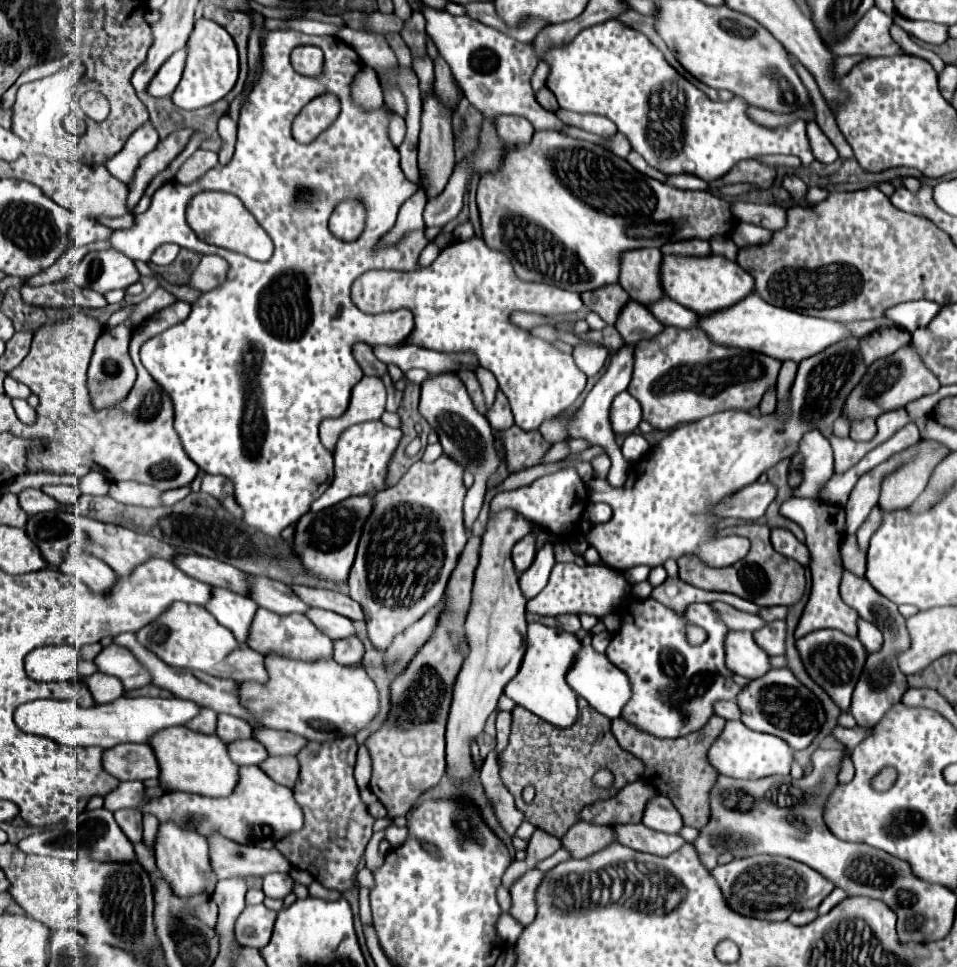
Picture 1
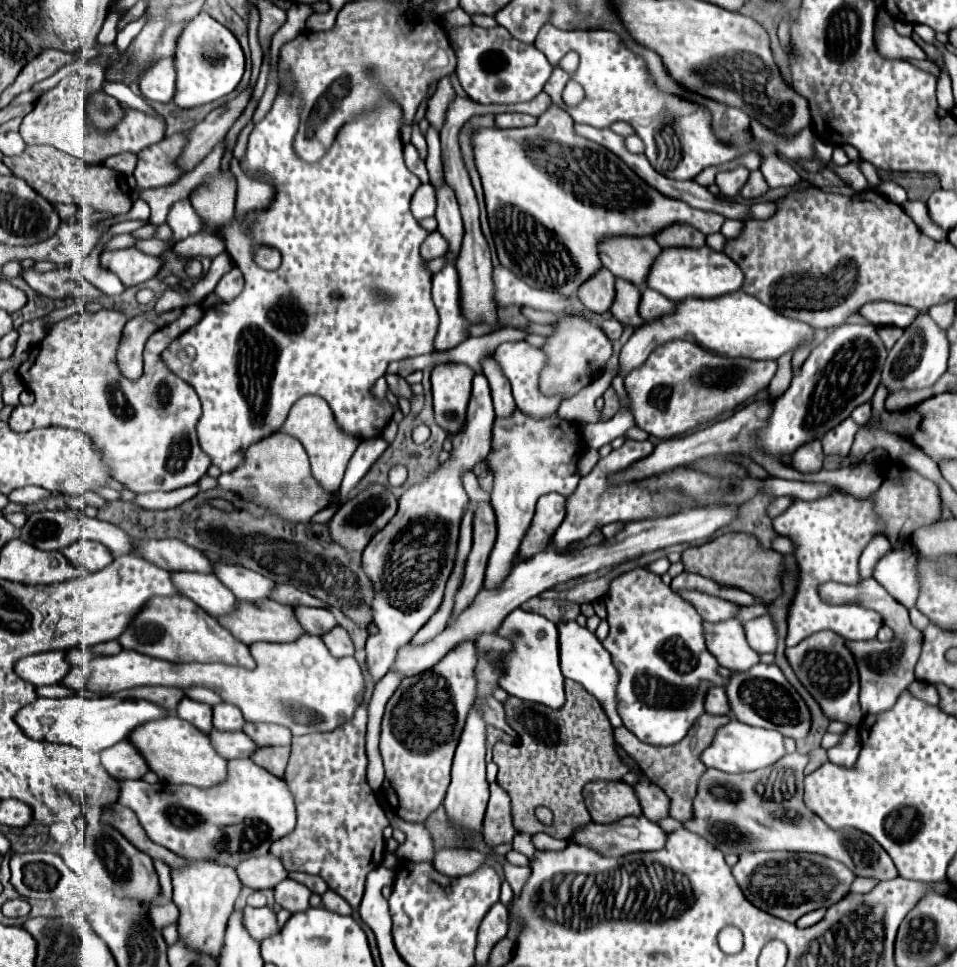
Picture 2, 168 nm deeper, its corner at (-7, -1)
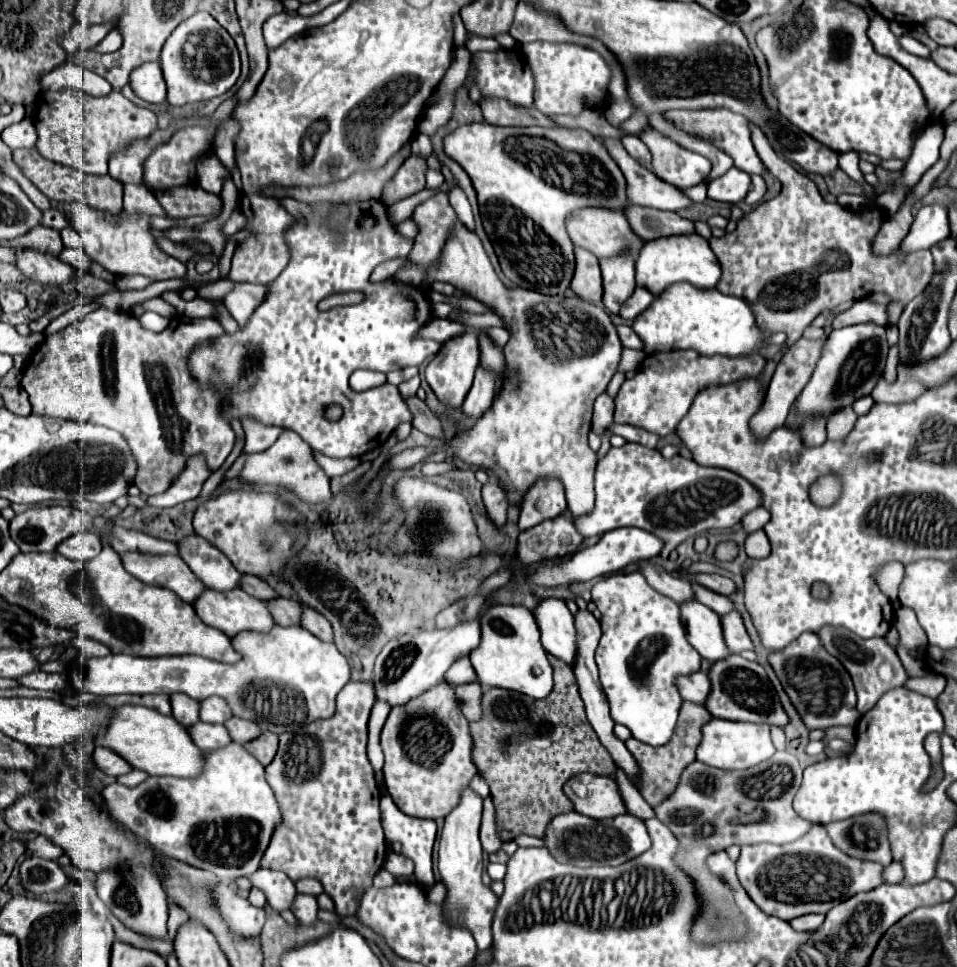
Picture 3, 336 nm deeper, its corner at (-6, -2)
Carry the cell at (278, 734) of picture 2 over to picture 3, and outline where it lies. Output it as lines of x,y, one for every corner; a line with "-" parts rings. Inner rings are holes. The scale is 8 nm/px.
229,718
229,722
225,722
225,728
229,730
231,738
239,744
247,744
251,738
255,740
261,732
265,732
257,722
251,722
251,720
243,720
243,718

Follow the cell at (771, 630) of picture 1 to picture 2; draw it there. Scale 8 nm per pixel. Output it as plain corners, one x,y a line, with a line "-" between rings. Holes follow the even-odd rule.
760,615
744,623
744,635
750,647
758,653
774,653
776,649
776,631
768,615

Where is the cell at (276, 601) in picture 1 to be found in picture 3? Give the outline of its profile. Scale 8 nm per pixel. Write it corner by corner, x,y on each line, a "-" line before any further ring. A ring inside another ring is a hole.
187,536
179,542
179,556
187,562
187,566
199,576
203,584
211,590
229,592
239,588
243,574
233,568
227,556
209,544
205,538

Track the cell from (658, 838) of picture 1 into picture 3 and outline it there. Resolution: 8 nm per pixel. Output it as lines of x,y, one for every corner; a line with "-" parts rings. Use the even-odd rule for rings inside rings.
567,812
567,814
555,816
555,820
551,820
543,840
545,840
545,846
549,848
549,852
559,862
583,866
583,868
619,866
651,848
651,840
649,840
649,832
645,830
645,822
641,822
641,818
631,816
631,814
623,814
623,816
615,816
615,818
607,818
607,820
593,820
593,818
577,814
577,812

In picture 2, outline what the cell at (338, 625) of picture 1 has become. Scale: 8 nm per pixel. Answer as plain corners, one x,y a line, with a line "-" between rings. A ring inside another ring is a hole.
298,605
298,607
294,607
294,615
296,615
298,623
302,625
302,629
310,635
324,635
326,631
330,631
332,627
338,625
330,611
318,609
318,607

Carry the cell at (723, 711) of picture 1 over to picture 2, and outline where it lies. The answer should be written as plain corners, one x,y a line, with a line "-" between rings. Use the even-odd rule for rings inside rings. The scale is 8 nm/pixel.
710,687
708,693
706,693
706,699
704,699
704,709
708,713
714,713
714,715
730,715
730,707
728,707
728,699
726,699
726,693
722,687

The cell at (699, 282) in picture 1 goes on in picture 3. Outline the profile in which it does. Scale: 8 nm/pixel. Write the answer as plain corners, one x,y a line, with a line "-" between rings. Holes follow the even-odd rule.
669,236
661,240
651,240
643,246
635,260
635,278
637,286
647,288
653,296
659,296
665,288
669,288
675,282
689,282
697,288
717,288
721,280
721,266
709,248
709,242
695,236

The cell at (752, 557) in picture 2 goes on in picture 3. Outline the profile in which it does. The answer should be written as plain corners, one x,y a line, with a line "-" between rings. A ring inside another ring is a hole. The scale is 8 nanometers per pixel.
733,540
719,542
719,544
715,546
715,558
721,560
721,562
731,562
731,560
735,560
737,554
739,554
739,546
737,546
737,542
733,542

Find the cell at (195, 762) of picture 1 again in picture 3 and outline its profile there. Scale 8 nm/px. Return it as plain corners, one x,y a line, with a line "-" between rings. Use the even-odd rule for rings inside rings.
121,706
97,744
111,748
133,768
151,776
197,778
205,768
205,752
193,744
189,730
177,724
173,716
163,716
145,706

